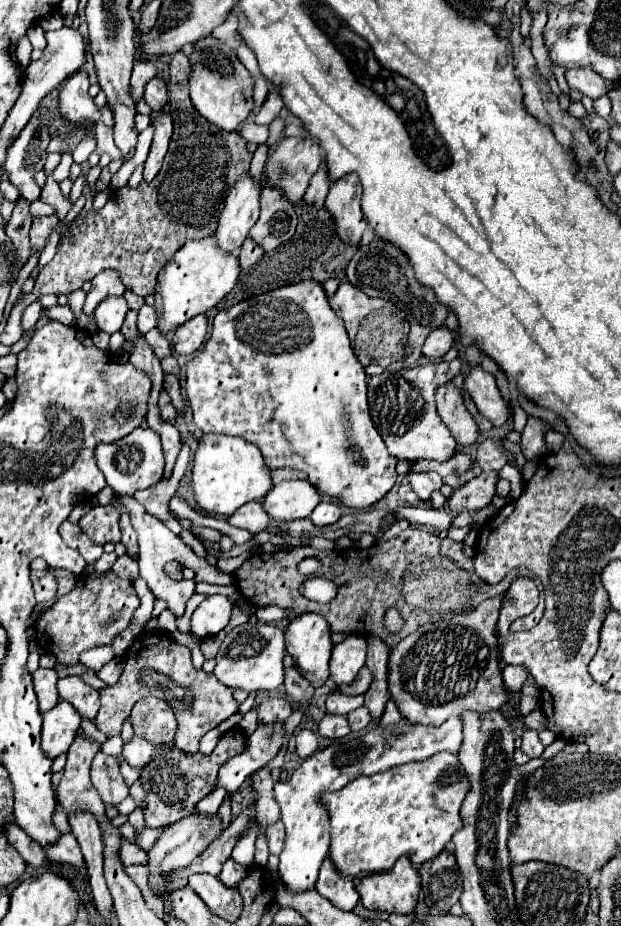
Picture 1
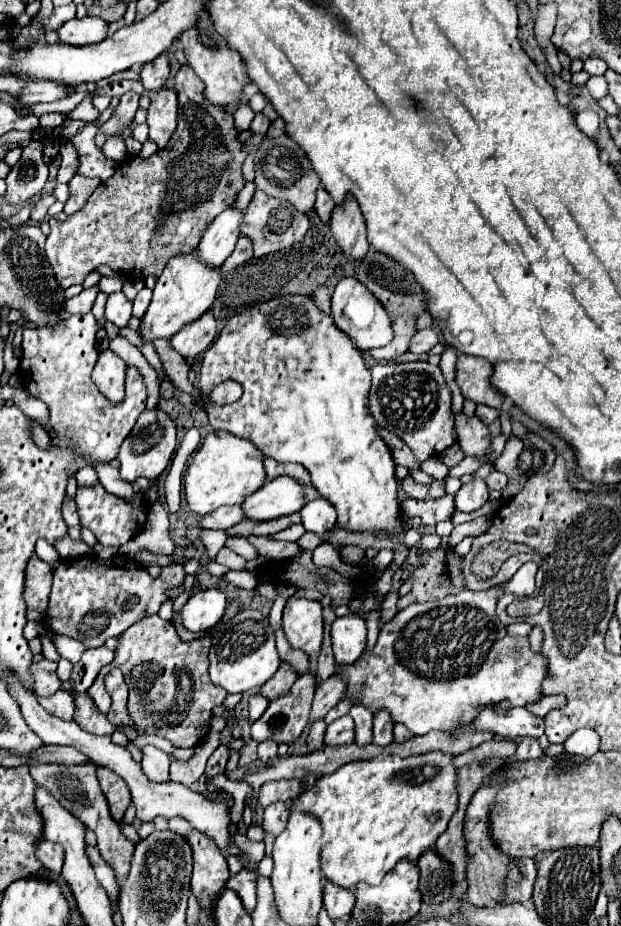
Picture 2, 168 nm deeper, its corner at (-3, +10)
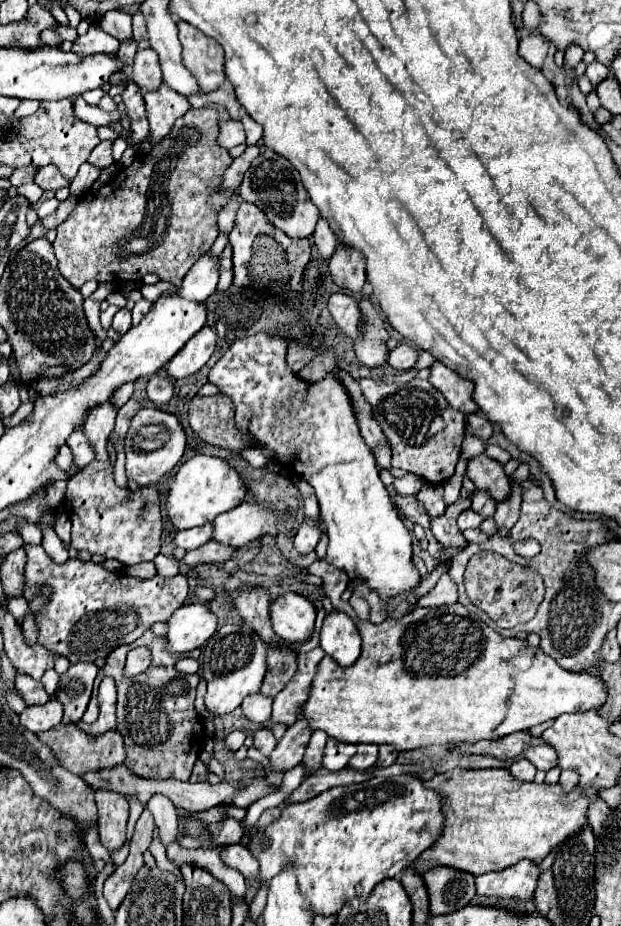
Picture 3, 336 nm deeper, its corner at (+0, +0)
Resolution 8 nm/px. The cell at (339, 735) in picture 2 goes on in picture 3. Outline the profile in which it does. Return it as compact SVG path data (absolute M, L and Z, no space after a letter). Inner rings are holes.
M327 739L325 751L323 751L323 767L329 771L339 771L339 769L347 767L347 763L355 755L355 751L357 751L357 747L351 743Z

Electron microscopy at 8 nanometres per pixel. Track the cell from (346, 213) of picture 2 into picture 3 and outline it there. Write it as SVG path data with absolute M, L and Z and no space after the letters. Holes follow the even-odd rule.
M337 245L337 251L329 261L329 273L335 285L355 293L361 291L365 285L365 259L361 251Z

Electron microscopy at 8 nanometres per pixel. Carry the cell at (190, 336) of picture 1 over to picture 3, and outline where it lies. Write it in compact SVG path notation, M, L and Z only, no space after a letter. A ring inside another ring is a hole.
M203 327L197 335L193 335L189 339L189 343L185 343L185 347L167 363L167 373L175 379L183 379L189 377L193 373L197 373L213 355L215 351L215 331L211 327Z

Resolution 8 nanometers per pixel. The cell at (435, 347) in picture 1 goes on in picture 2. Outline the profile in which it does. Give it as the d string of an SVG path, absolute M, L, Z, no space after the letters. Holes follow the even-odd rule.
M422 329L412 337L410 351L412 353L428 353L438 341L440 341L440 337L438 337L438 333L434 329Z

